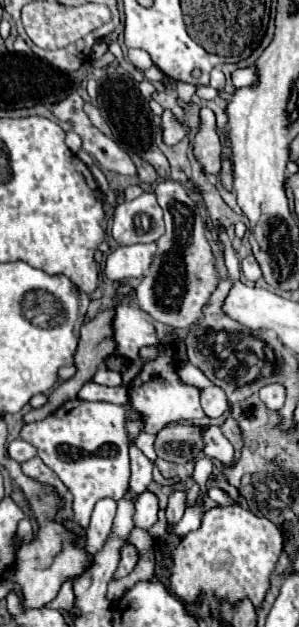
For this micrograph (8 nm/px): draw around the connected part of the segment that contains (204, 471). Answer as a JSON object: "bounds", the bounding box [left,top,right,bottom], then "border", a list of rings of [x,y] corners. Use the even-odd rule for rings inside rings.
{"bounds":[193,458,211,494],"border":[[[201,458],[201,460],[195,462],[195,474],[193,474],[193,478],[195,478],[195,482],[201,486],[203,494],[207,494],[205,482],[207,482],[207,478],[209,478],[209,474],[211,474],[209,468],[211,468],[211,460],[209,460],[209,458]]]}

